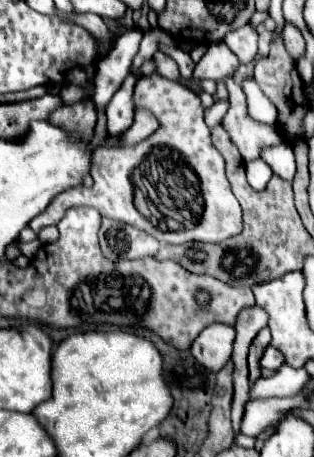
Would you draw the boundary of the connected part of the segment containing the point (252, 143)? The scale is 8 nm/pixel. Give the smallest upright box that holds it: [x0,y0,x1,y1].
[221,77,285,160]

